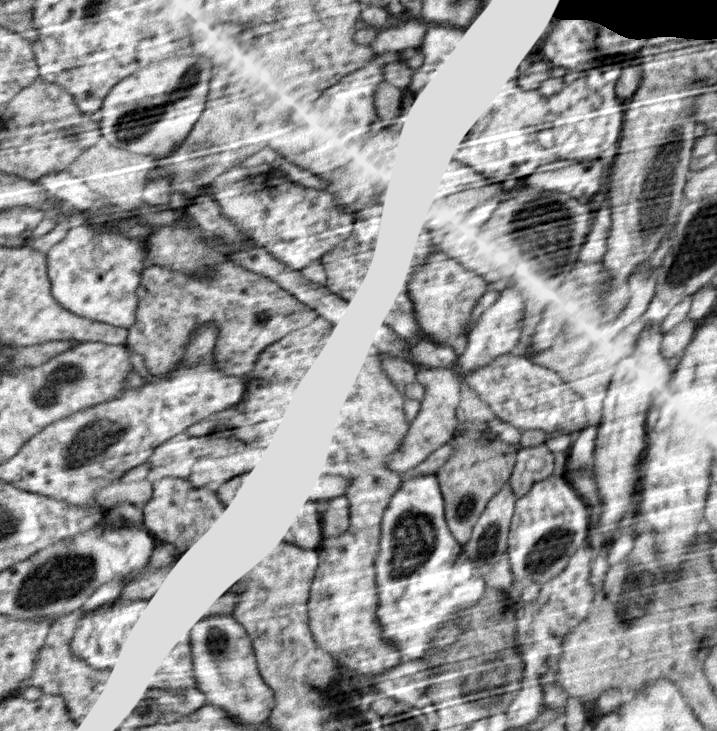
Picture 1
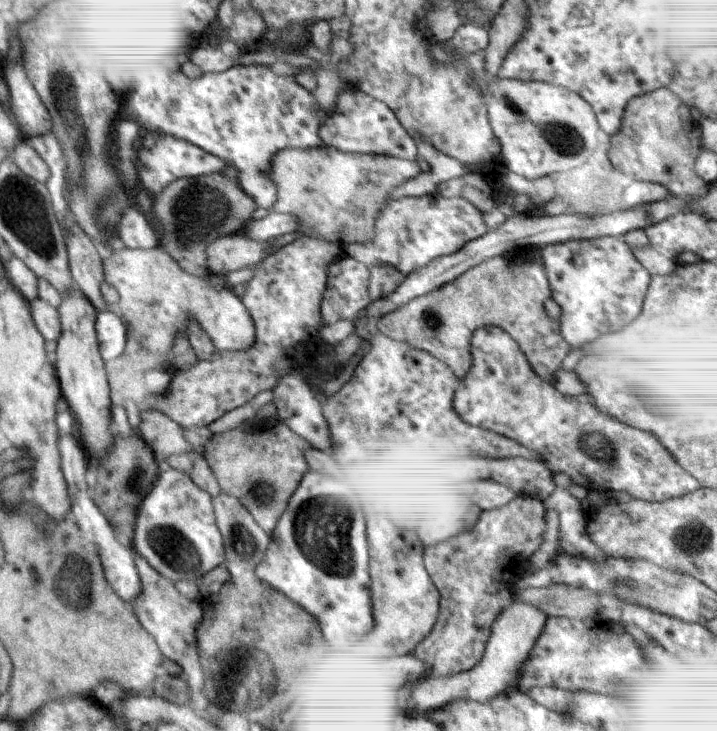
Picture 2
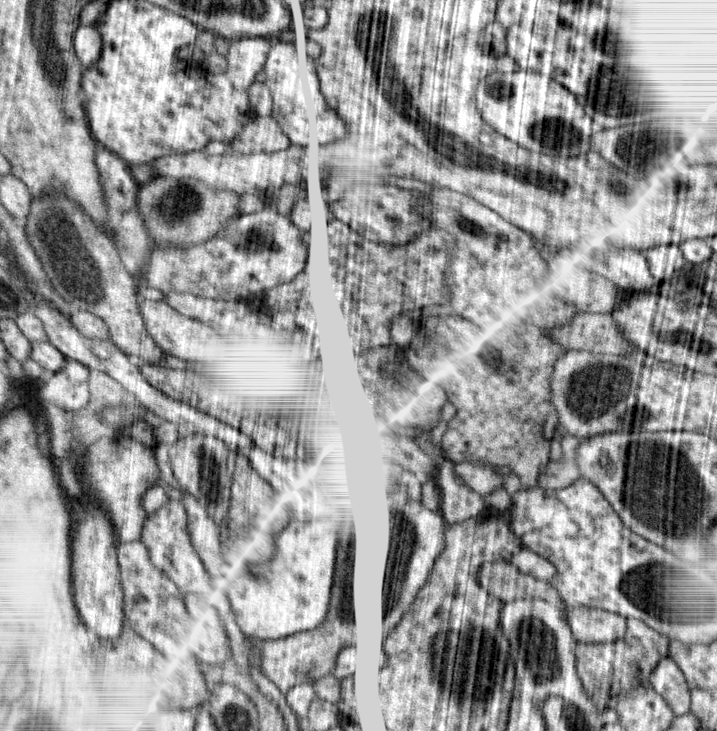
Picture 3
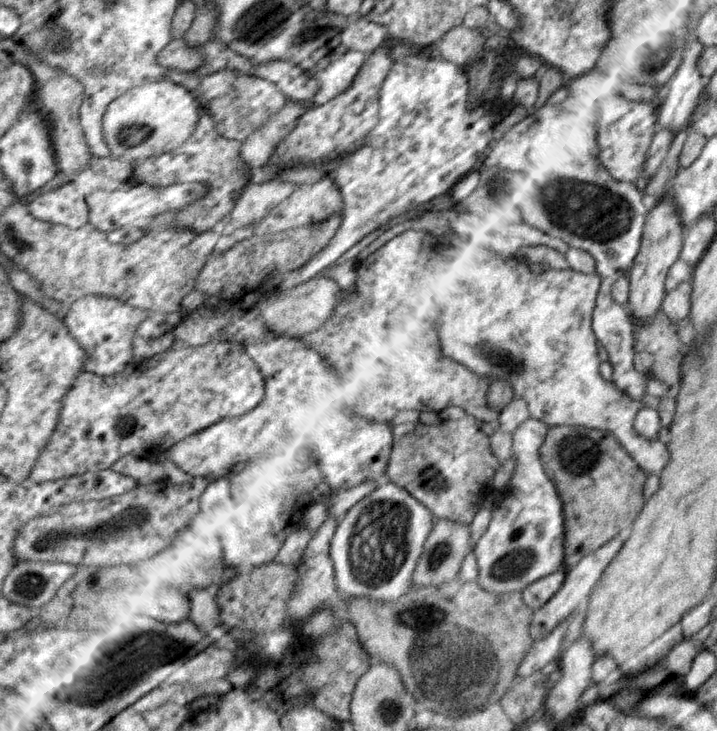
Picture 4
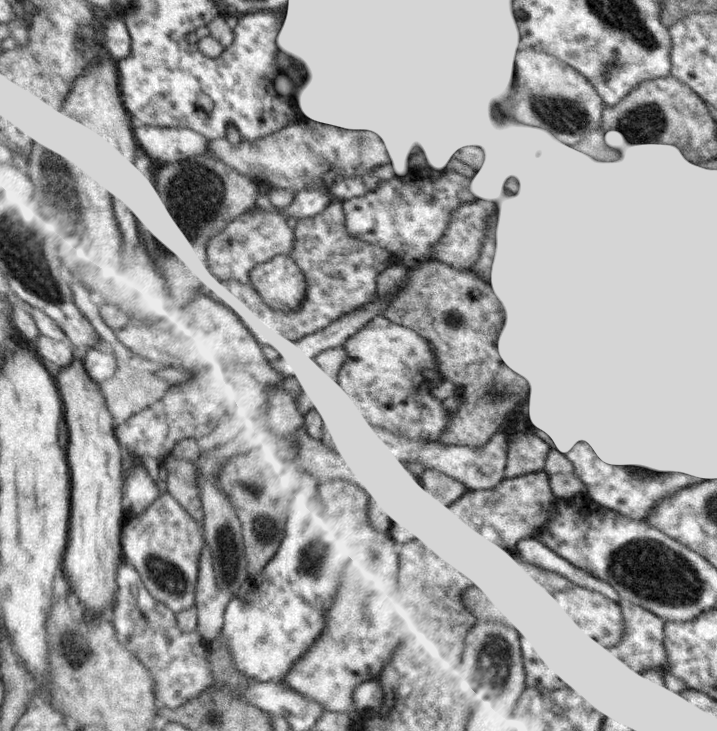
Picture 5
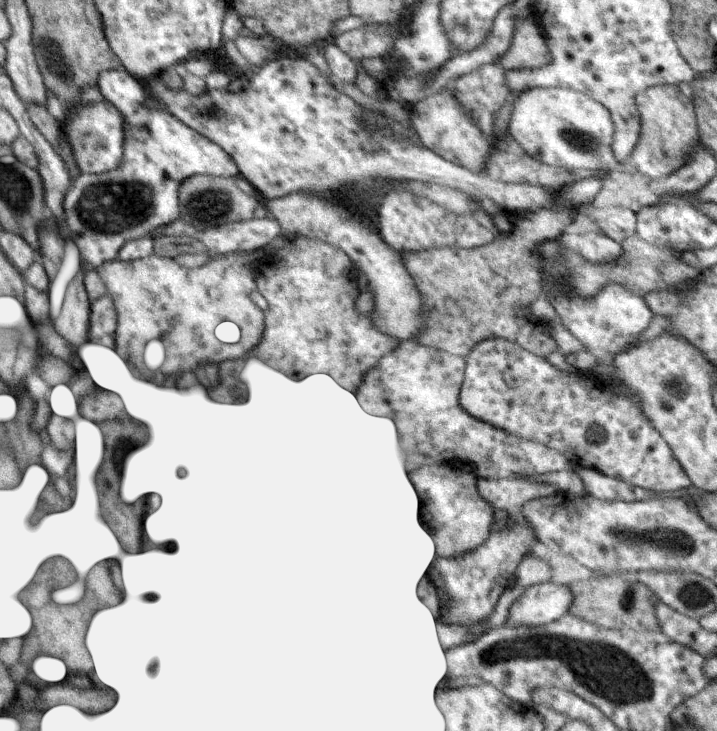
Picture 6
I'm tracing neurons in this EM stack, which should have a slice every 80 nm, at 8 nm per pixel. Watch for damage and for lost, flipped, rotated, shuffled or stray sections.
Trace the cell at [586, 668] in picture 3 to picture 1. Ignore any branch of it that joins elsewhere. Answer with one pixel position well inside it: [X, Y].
[90, 695]

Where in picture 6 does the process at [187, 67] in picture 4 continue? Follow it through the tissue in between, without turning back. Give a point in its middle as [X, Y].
[529, 51]

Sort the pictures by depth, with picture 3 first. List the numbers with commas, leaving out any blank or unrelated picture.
3, 5, 1, 2, 6, 4

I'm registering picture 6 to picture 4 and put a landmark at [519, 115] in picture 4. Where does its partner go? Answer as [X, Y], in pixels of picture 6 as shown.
[202, 121]

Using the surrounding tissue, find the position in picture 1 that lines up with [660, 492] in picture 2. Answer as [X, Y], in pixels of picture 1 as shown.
[39, 480]

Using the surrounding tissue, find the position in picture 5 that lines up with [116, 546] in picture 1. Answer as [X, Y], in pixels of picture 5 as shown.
[591, 538]

